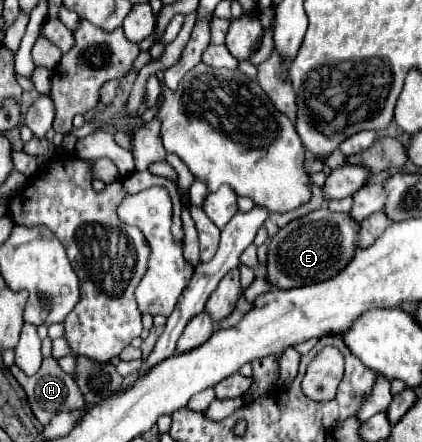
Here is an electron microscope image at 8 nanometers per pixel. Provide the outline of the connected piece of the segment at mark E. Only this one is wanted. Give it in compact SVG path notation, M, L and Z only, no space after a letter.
M326 205L282 227L268 243L268 279L278 289L312 285L342 271L358 249L358 221L348 213L334 213Z

